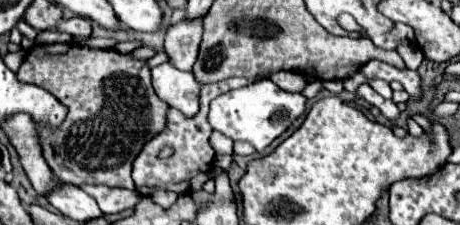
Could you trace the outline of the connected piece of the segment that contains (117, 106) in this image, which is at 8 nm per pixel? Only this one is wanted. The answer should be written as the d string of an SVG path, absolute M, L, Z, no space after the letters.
M74 43L36 45L28 51L22 67L18 69L18 79L44 87L68 107L64 123L56 131L42 131L40 135L44 159L62 183L134 189L134 181L130 177L132 163L152 135L158 135L162 129L166 129L166 115L170 109L166 103L162 103L162 99L158 99L150 83L150 69L144 61L136 61L130 55L120 55L112 49L88 49Z

